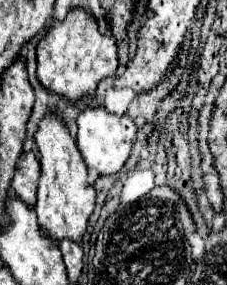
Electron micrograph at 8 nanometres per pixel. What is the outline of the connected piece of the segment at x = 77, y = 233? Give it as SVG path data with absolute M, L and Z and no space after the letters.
M56 117L42 119L40 129L36 133L36 145L42 155L42 177L38 183L38 201L34 205L40 231L52 241L70 239L80 243L96 205L94 187L88 185L86 163L68 129Z

